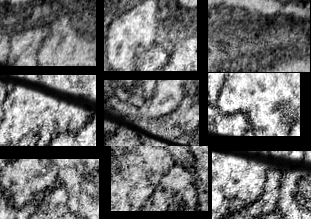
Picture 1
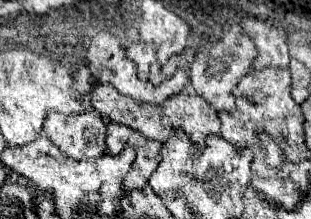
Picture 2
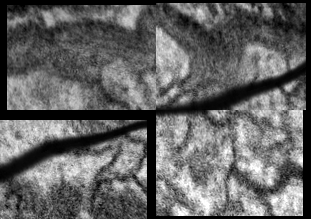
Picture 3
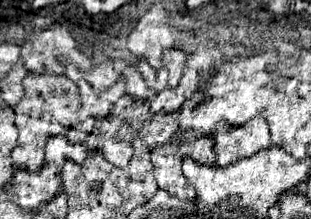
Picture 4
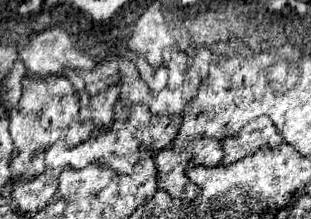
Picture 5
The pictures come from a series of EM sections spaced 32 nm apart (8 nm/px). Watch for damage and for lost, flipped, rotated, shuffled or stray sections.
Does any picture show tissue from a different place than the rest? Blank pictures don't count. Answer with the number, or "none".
none

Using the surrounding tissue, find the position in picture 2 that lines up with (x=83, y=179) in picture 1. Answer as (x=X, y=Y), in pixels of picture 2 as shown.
(x=227, y=178)

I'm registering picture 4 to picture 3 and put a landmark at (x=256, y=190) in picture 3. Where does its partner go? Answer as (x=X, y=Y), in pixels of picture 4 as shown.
(x=37, y=208)

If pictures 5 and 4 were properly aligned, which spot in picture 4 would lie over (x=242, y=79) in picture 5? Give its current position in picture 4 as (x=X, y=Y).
(x=241, y=76)

